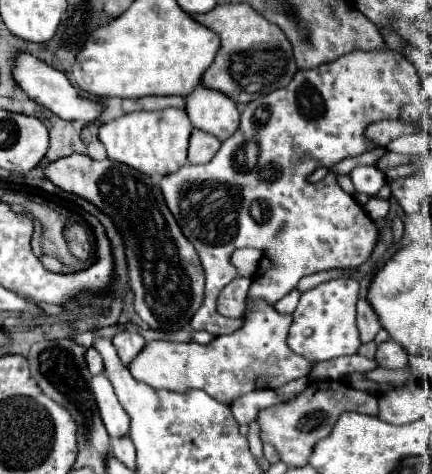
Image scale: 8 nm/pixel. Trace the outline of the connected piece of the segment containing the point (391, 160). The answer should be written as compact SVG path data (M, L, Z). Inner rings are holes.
M385 153L385 155L375 163L375 167L385 173L387 169L397 167L397 165L403 165L403 163L409 163L409 161L411 161L411 157L403 157L403 155L399 155L399 153Z

